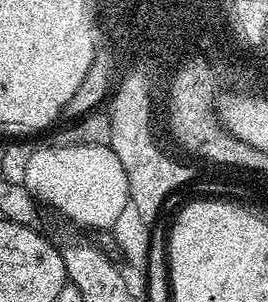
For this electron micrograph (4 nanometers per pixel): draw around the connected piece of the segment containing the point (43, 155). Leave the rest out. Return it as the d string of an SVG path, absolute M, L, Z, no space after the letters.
M105 145L58 147L57 149L36 147L36 152L28 158L27 165L23 168L21 180L40 205L48 204L49 207L56 208L65 219L72 220L75 224L84 224L87 228L114 229L130 198L125 169L118 161L117 154L110 146Z

